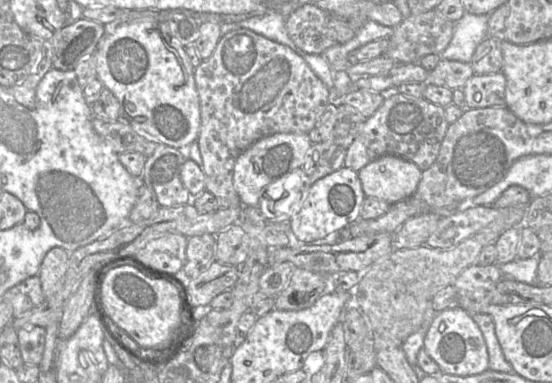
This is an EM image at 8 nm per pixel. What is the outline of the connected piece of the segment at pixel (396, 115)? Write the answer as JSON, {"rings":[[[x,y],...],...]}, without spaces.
{"rings":[[[396,91],[387,93],[381,106],[367,117],[348,148],[344,167],[359,171],[371,161],[394,154],[415,163],[422,171],[436,160],[449,123],[442,106],[422,98],[404,96]]]}

